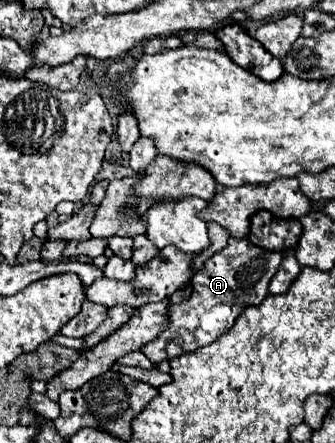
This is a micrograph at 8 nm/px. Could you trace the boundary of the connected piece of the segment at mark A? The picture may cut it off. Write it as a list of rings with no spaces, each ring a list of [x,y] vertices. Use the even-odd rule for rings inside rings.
[[[233,239],[235,251],[219,251],[211,259],[205,261],[205,265],[193,275],[191,287],[193,293],[189,299],[181,301],[179,305],[171,305],[171,323],[169,327],[153,339],[149,345],[143,345],[141,351],[157,365],[165,359],[177,357],[179,353],[195,351],[203,345],[213,343],[219,335],[227,333],[235,319],[241,315],[241,311],[249,305],[259,305],[267,297],[267,287],[271,277],[277,273],[283,253],[279,251],[265,251],[247,239]]]

